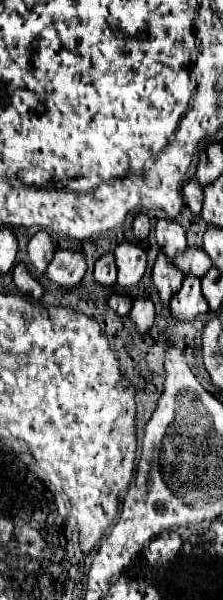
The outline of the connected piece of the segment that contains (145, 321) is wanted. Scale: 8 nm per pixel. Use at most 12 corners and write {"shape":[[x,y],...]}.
{"shape":[[137,297],[129,313],[131,321],[145,333],[155,319],[153,301]]}

